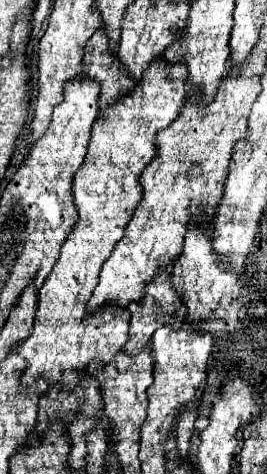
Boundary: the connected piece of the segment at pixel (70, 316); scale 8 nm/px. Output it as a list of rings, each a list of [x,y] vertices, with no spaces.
[[[164,60],[152,62],[150,68],[142,74],[140,84],[126,96],[120,98],[118,104],[108,106],[102,116],[96,118],[96,126],[92,126],[92,138],[88,144],[88,154],[84,158],[82,168],[74,176],[72,194],[74,202],[78,206],[78,222],[74,224],[70,236],[60,248],[60,258],[56,260],[56,266],[52,268],[52,274],[48,274],[44,286],[38,294],[38,310],[34,318],[32,334],[18,344],[18,354],[28,360],[28,368],[24,370],[22,382],[26,386],[34,384],[40,376],[44,376],[50,384],[58,386],[70,386],[74,388],[78,382],[78,370],[84,370],[86,364],[92,358],[98,358],[102,362],[108,362],[114,358],[118,350],[124,348],[128,340],[128,310],[116,306],[116,304],[104,304],[94,312],[88,312],[88,298],[96,288],[100,266],[104,264],[104,258],[110,256],[116,242],[124,236],[124,228],[130,222],[134,208],[138,206],[138,200],[142,198],[142,186],[140,186],[140,174],[148,166],[148,162],[156,156],[156,134],[162,128],[168,128],[180,110],[184,108],[186,100],[186,84],[184,84],[184,64],[166,66]]]

